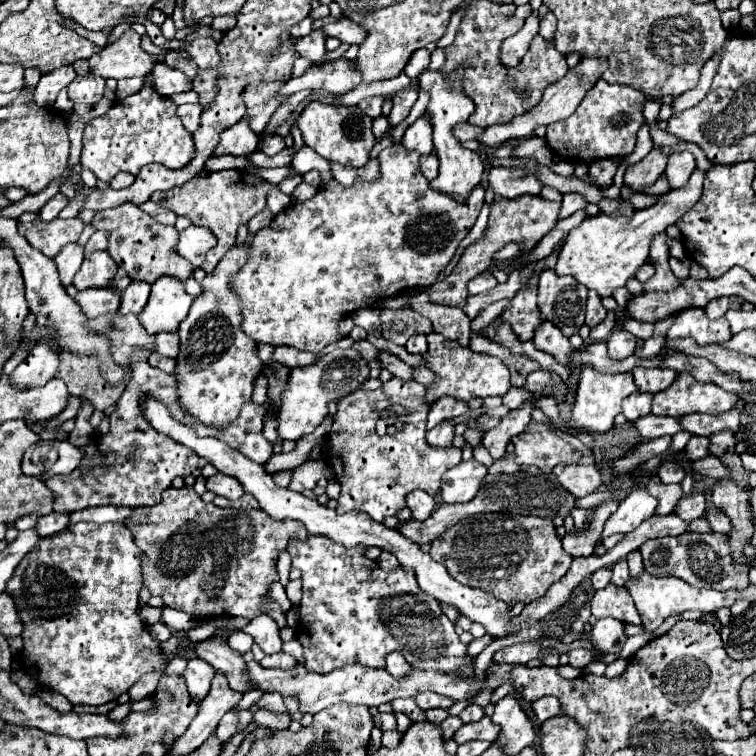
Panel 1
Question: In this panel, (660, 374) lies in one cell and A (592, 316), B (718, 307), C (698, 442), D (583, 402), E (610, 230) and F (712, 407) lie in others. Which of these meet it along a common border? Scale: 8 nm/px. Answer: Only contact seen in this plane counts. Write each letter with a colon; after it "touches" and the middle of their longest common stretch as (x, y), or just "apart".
A: apart
B: apart
C: apart
D: touches (635, 381)
E: apart
F: touches (668, 387)

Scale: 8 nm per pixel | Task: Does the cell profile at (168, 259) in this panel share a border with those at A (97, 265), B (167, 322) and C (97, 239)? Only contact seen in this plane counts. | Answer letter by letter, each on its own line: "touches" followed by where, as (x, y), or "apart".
A: touches (113, 259)
B: touches (168, 275)
C: touches (107, 238)

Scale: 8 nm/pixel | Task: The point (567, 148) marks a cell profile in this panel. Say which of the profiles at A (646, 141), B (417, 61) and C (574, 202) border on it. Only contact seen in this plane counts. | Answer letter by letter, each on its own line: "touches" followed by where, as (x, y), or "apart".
A: touches (635, 141)
B: apart
C: apart

